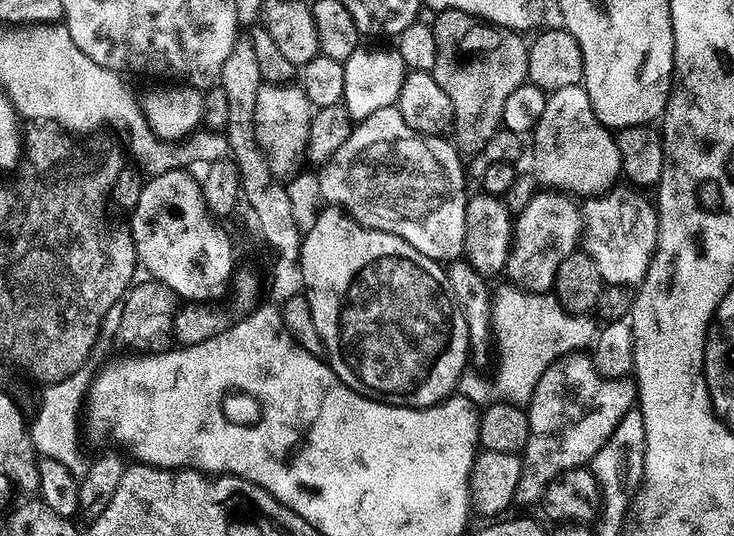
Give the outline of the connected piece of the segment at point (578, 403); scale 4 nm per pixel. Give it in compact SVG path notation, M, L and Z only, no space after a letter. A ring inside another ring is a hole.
M573 354L555 360L538 378L538 386L534 386L532 399L526 405L530 422L530 438L526 442L520 456L522 474L518 478L518 486L514 486L514 501L519 504L536 504L548 495L548 487L554 478L558 478L566 470L585 467L608 441L618 422L638 400L638 389L631 379L608 379L596 372L592 365L592 357L588 354Z

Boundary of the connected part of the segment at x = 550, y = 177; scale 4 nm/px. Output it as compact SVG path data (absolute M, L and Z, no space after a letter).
M580 84L566 86L548 96L546 110L542 110L542 118L538 118L538 126L530 134L531 140L530 168L545 189L591 198L608 191L619 181L616 179L621 179L622 158L616 137L606 125L598 122L588 92Z

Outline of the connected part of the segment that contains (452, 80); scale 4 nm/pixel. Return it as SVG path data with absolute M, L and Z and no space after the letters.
M449 8L445 12L436 13L432 33L438 46L438 58L434 62L431 74L438 82L438 86L446 90L454 106L451 127L451 131L456 132L454 143L461 153L475 154L482 150L482 146L486 146L486 142L490 142L490 138L494 138L496 132L501 131L500 119L502 106L506 106L506 98L527 81L529 41L511 28L500 28L497 24L481 20L479 16L471 16L462 10Z

